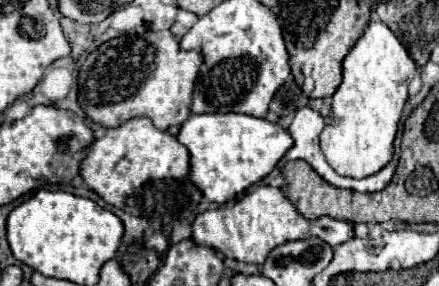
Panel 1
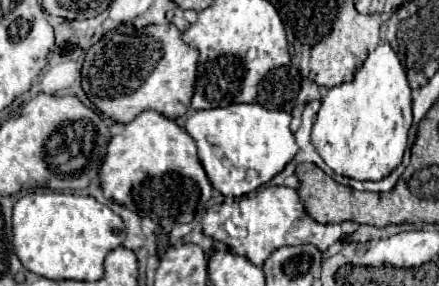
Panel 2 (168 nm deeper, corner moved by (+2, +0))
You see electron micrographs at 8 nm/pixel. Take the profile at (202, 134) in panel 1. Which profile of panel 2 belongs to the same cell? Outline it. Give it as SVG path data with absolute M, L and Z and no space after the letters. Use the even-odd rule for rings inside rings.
M232 104L226 108L198 110L188 116L186 132L198 146L198 158L214 190L222 196L244 196L272 180L298 152L290 130L290 114L268 110L260 104Z

